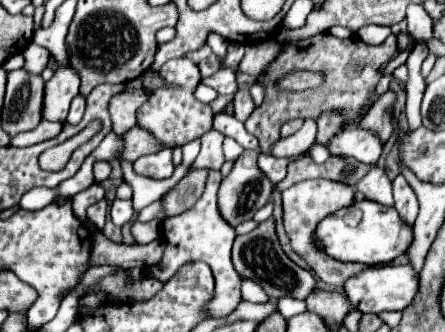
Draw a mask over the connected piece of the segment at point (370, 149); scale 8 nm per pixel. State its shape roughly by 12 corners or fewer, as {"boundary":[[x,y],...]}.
{"boundary":[[346,128],[326,148],[376,164],[384,142],[374,130]]}

